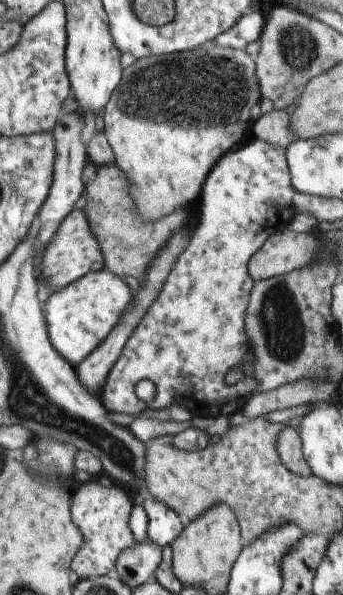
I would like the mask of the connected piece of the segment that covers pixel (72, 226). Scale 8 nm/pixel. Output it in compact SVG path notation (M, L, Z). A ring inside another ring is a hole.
M75 209L63 219L59 229L55 231L55 237L45 245L45 251L41 255L41 261L34 273L36 280L44 288L47 285L47 292L52 294L55 288L62 290L64 287L75 283L89 272L97 272L105 268L105 261L99 249L99 242L91 233L87 215L81 209Z

